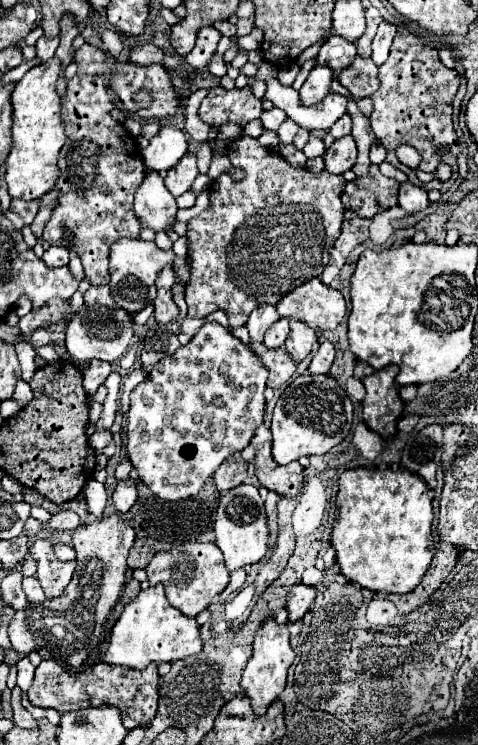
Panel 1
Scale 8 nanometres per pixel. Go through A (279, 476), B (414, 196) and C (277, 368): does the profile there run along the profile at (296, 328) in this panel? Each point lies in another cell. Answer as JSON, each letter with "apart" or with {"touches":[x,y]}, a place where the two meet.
{"A":"apart","B":"apart","C":{"touches":[288,353]}}

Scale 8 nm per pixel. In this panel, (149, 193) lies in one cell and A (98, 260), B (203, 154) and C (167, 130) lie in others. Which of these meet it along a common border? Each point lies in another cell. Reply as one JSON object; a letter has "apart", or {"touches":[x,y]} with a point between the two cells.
{"A":{"touches":[133,201]},"B":"apart","C":{"touches":[155,170]}}

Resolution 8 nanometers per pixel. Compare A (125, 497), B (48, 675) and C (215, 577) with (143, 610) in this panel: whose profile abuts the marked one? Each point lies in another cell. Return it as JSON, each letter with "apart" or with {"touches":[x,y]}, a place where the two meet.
{"A":"apart","B":{"touches":[127,666]},"C":{"touches":[169,601]}}

